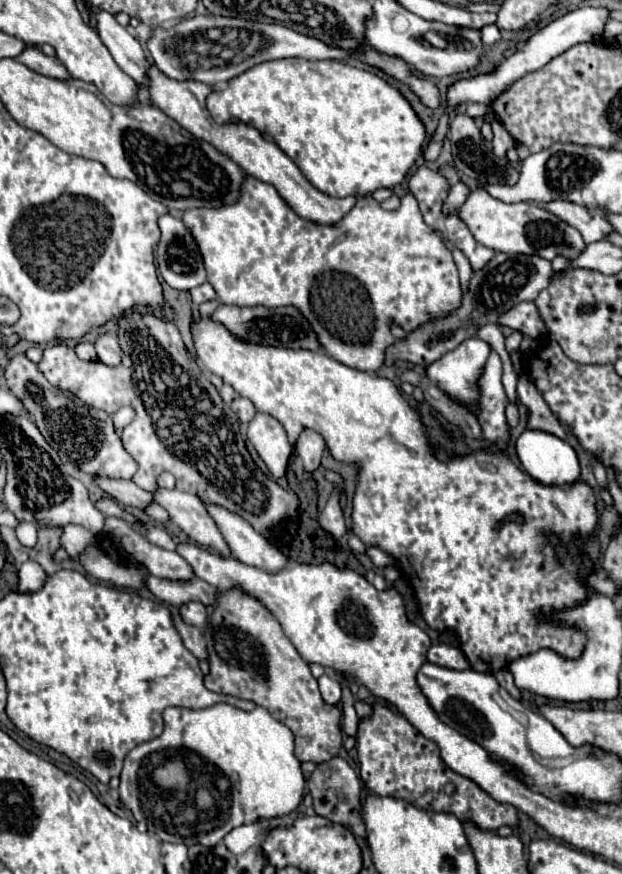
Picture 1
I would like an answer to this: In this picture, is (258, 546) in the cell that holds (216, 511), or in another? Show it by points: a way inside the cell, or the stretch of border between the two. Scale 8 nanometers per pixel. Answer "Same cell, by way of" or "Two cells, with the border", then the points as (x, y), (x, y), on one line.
Same cell, by way of (255, 541)

